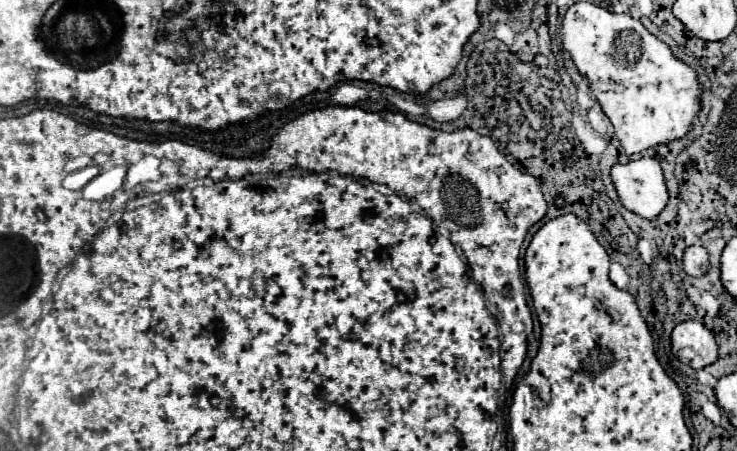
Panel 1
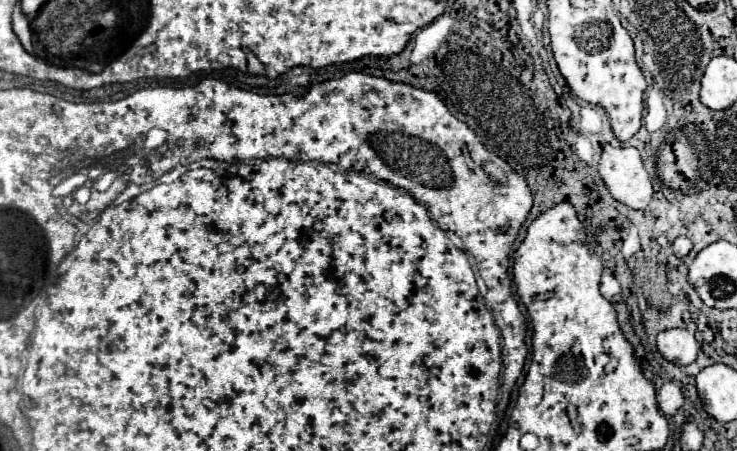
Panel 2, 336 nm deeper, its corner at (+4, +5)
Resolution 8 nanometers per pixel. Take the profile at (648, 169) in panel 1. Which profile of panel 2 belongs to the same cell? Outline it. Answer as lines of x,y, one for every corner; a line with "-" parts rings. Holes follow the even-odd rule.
604,144
604,152
598,162
598,174
618,202
634,210
650,204
652,182
636,148

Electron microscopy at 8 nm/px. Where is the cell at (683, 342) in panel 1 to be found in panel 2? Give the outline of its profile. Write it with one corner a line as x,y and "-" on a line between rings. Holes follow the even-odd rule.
672,328
672,330
660,332
656,338
656,346
658,346
658,352
676,366
692,364
700,352
700,346
698,346
694,334
690,334
688,330
682,330
682,328

